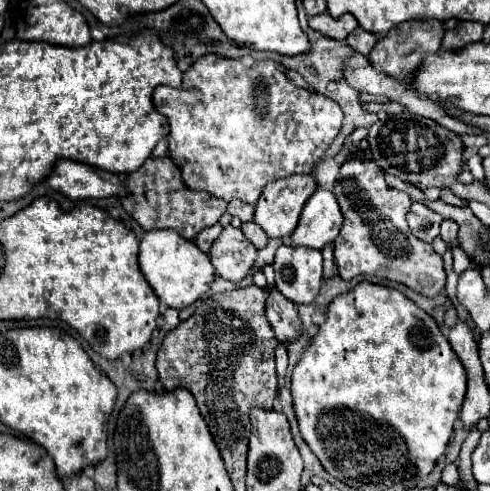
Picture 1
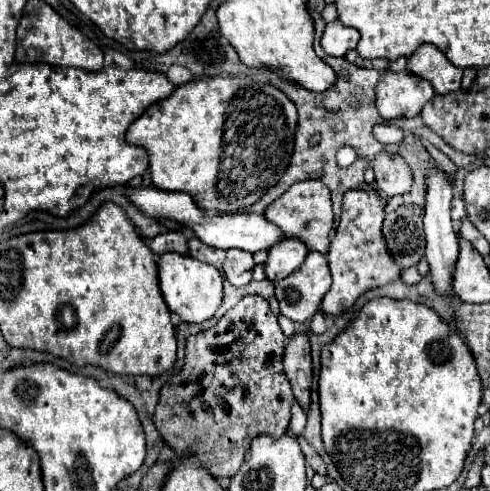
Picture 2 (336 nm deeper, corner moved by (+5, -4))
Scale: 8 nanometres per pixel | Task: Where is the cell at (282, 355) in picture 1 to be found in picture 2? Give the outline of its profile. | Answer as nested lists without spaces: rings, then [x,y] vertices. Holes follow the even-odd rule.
[[[293,404],[293,418],[291,418],[291,430],[293,434],[301,434],[307,424],[307,414],[299,410],[299,404]]]

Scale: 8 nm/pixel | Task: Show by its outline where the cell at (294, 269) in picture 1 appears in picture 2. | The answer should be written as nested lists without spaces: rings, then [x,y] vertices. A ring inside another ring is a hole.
[[[309,252],[305,262],[287,278],[275,284],[275,298],[279,300],[281,314],[293,322],[309,322],[319,310],[325,292],[331,286],[327,258]]]

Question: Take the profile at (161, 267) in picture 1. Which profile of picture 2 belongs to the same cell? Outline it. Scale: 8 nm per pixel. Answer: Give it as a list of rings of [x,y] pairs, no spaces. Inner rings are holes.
[[[167,252],[159,258],[159,284],[169,310],[179,314],[179,318],[187,324],[201,324],[213,318],[223,300],[223,278],[219,270],[187,254]]]

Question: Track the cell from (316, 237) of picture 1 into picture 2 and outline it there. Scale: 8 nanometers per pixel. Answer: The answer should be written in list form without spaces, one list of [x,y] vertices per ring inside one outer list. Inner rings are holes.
[[[297,238],[279,242],[269,250],[269,256],[265,262],[265,278],[273,284],[279,282],[281,278],[287,278],[293,270],[301,266],[307,252],[309,252],[307,246],[303,246],[301,240]]]

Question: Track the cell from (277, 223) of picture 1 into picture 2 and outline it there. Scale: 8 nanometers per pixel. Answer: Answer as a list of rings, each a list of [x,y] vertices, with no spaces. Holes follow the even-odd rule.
[[[317,180],[295,182],[281,198],[277,198],[265,210],[265,216],[269,222],[277,224],[289,238],[291,236],[299,238],[310,251],[325,254],[329,250],[335,220],[333,220],[333,212],[331,212],[331,194],[323,182],[317,182]]]

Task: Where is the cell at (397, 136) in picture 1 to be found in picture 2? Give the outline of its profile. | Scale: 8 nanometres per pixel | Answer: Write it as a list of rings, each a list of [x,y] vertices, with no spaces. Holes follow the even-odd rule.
[[[379,152],[371,162],[371,168],[375,172],[375,184],[379,192],[395,196],[411,188],[411,182],[413,182],[411,168],[399,154],[391,156],[391,154]]]

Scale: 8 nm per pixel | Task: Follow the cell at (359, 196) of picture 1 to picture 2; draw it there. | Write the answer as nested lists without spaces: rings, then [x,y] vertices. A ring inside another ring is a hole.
[[[349,190],[345,194],[341,222],[327,252],[333,284],[321,302],[321,312],[325,316],[341,316],[367,290],[399,280],[401,268],[385,248],[385,240],[381,236],[381,224],[383,224],[383,202],[379,200],[377,192]]]

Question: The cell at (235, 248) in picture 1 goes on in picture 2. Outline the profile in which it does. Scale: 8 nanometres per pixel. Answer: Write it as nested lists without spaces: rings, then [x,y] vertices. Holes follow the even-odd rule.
[[[229,250],[223,272],[225,272],[225,278],[233,286],[245,286],[251,282],[253,266],[255,266],[253,254],[249,254],[245,250]]]

